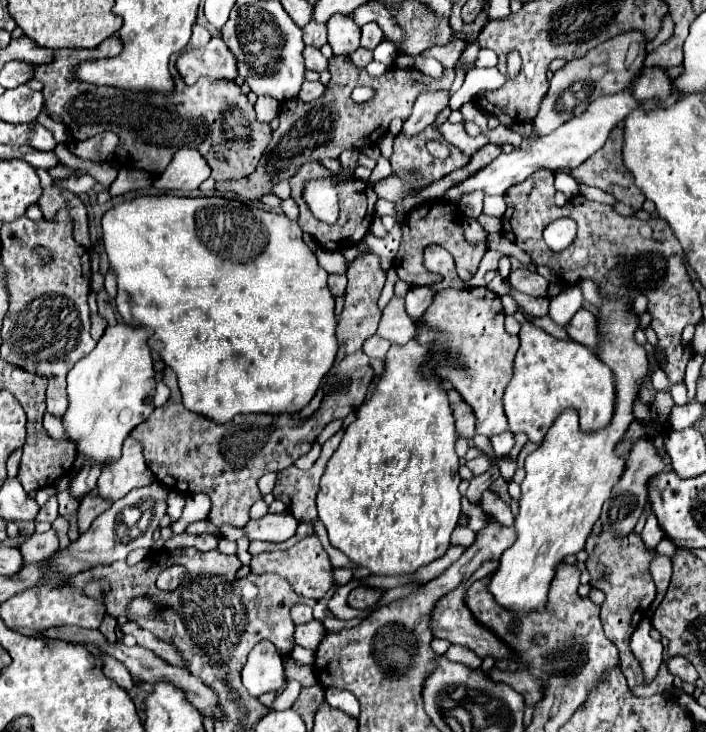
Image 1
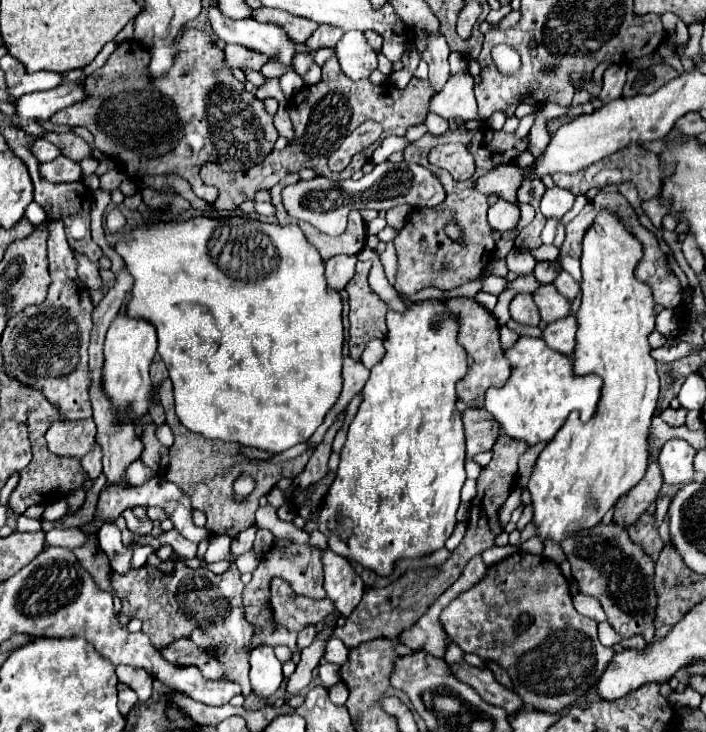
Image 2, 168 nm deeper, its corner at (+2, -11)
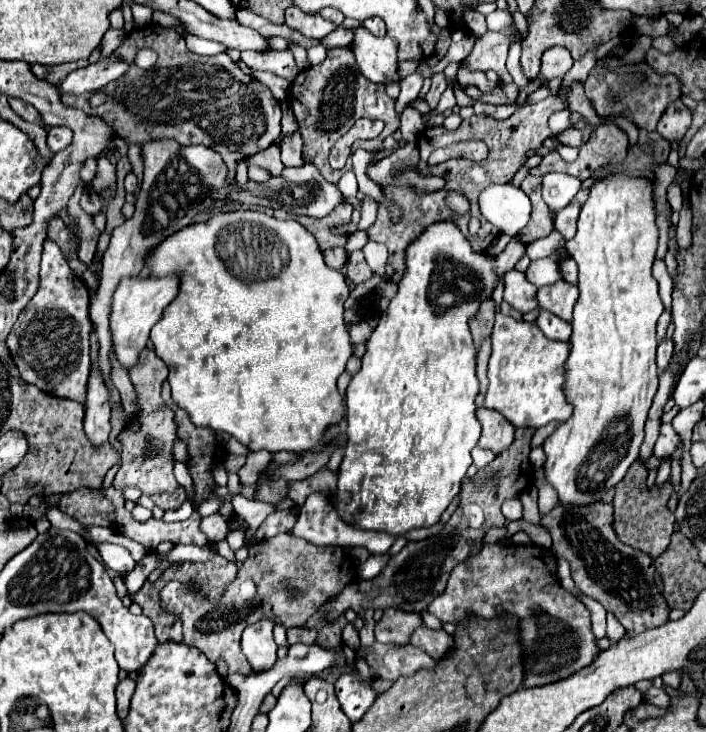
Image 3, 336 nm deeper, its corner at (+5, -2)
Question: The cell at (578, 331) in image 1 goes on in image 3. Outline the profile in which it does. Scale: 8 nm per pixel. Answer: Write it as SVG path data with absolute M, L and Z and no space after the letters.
M539 311L539 317L535 323L545 333L545 337L549 337L549 339L569 341L569 337L571 337L571 325L563 319L559 319L557 315L549 313L549 311Z

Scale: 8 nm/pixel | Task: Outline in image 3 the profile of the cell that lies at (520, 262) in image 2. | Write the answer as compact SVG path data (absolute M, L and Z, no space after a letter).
M443 221L443 223L433 223L431 227L427 227L427 231L423 231L423 235L419 235L419 239L415 239L415 243L411 243L411 247L407 247L407 263L405 263L405 275L403 279L397 283L397 293L395 297L389 301L389 307L381 313L379 325L375 327L375 331L371 333L369 341L367 341L367 351L361 359L361 369L353 375L349 387L347 387L347 447L345 447L345 455L343 455L343 463L339 467L339 483L337 483L337 495L335 495L335 509L343 515L343 519L351 525L359 525L361 529L373 529L373 531L385 531L391 535L405 535L407 531L415 529L415 527L431 527L439 521L441 513L449 507L449 503L453 501L453 497L459 493L461 487L461 479L465 477L469 465L473 463L471 459L471 449L477 445L479 435L481 435L481 425L475 417L475 397L479 395L479 379L475 373L475 345L471 339L471 331L469 331L469 321L477 315L479 305L483 299L491 299L491 293L495 289L495 283L499 281L501 275L505 275L507 271L511 271L515 267L515 263L525 255L525 247L523 243L519 243L517 239L513 239L503 253L499 255L489 255L489 253L477 253L469 239L459 231L459 227L453 221Z

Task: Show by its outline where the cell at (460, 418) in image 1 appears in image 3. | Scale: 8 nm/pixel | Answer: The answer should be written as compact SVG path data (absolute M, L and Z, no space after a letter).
M477 409L477 419L483 427L481 439L477 443L479 447L499 453L499 451L505 451L513 443L515 427L511 427L511 423L507 423L507 419L503 419L503 415L499 415L499 411Z

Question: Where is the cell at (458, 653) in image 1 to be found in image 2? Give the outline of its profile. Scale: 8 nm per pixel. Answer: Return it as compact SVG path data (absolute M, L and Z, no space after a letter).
M450 644L450 648L448 648L448 652L446 652L446 656L444 656L444 660L446 660L446 664L462 664L464 662L464 652L462 652L462 648L458 648L458 644Z

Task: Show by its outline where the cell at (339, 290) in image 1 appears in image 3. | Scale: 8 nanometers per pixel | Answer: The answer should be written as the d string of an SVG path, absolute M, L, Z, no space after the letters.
M333 247L333 249L327 249L327 251L323 253L323 257L325 257L325 263L327 263L329 267L333 267L333 269L343 269L343 265L345 265L345 261L347 261L347 251L345 251L343 247Z

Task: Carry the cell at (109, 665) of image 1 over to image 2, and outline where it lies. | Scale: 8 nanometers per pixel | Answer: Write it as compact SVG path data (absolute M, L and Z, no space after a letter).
M118 684L118 708L120 708L120 714L126 716L134 704L136 704L136 692L132 688L128 688L126 684Z

